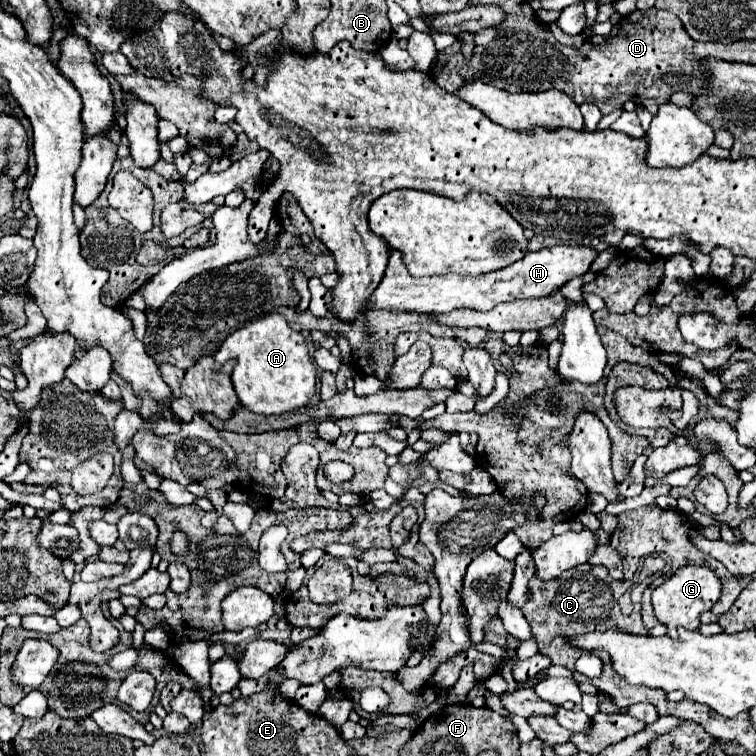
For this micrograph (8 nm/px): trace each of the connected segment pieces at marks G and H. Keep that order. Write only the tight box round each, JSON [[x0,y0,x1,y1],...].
[[652,564,722,636],[368,244,598,314]]

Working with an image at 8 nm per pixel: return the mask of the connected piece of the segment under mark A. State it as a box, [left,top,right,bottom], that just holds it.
[213,314,316,414]

